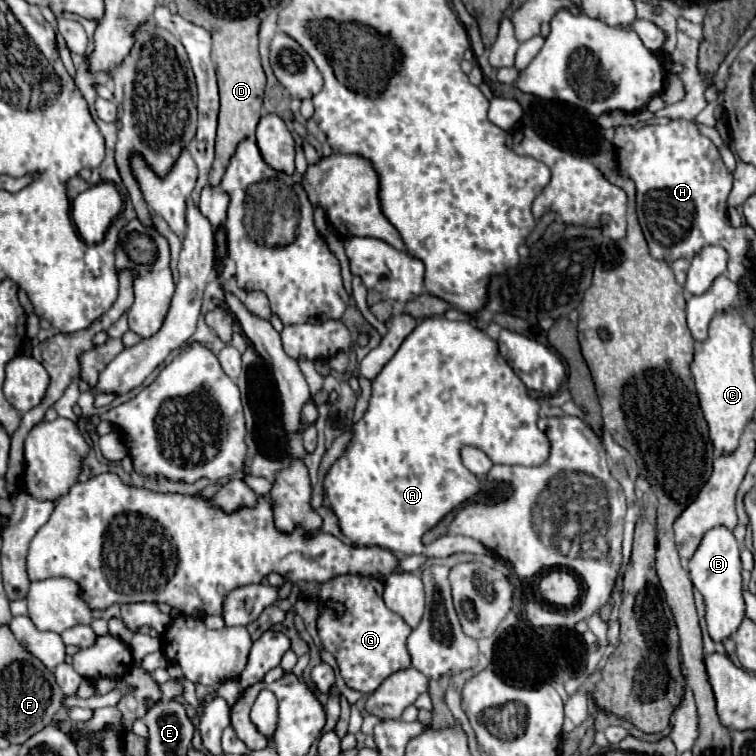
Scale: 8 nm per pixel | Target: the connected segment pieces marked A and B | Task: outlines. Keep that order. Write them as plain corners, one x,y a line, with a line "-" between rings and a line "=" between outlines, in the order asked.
443,316
437,318
425,318
421,320
413,334
405,338
401,344
401,350
383,366
383,370
377,374
377,378
371,380
371,398
369,398
369,408
363,414
361,420
353,424
353,438
347,450
341,454
341,458
329,468
325,476
325,494
329,500
331,510
335,512
339,520
341,532
357,546
385,546
397,554
421,554
421,538
425,532
429,532
443,516
447,516
453,508
475,500
481,496
481,484
477,476
473,476
461,462
461,448
463,446
475,446
475,448
489,448
489,458
493,464
521,464
521,466
539,466
549,458
549,438
537,428
537,412
539,412
539,402
533,400
527,394
525,384
519,380
519,376
513,372
513,368
501,358
497,344
479,328
475,328
469,322
455,322
447,320
=
715,526
709,530
693,558
689,560
689,574
693,580
693,586
703,594
705,598
705,620
709,636
715,642
725,640
731,636
741,620
745,618
745,602
743,602
743,584
741,584
741,558
739,558
739,542
735,540
733,532
725,526

